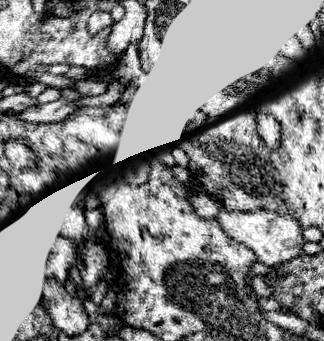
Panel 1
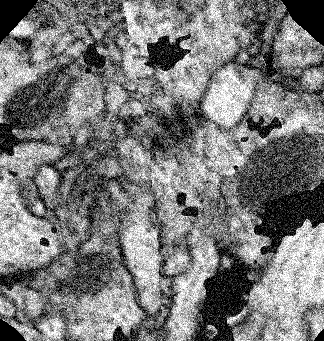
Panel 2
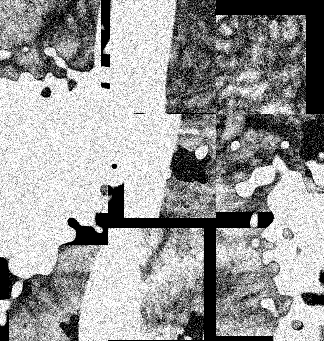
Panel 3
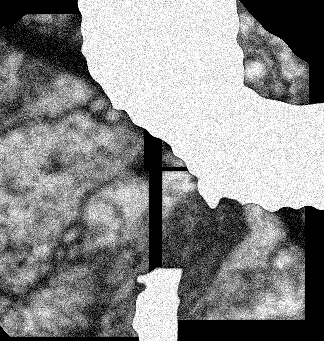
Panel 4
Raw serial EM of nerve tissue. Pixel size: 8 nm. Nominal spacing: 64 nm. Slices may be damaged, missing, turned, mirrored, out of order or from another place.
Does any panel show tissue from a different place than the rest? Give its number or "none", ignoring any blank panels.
none

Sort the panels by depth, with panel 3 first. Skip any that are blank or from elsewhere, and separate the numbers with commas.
3, 2, 4, 1

